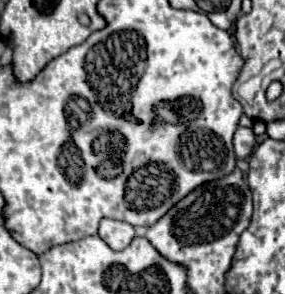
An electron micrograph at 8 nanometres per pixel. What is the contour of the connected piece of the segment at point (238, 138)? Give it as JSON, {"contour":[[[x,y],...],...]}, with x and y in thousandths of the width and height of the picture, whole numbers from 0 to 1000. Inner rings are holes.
{"contour":[[[839,429],[832,449],[825,449],[825,463],[818,463],[818,497],[825,497],[832,537],[874,537],[874,524],[895,503],[895,483],[902,483],[902,469],[895,469],[888,442]]]}

